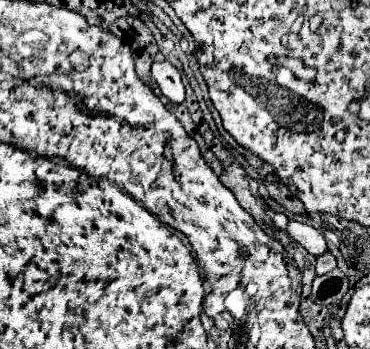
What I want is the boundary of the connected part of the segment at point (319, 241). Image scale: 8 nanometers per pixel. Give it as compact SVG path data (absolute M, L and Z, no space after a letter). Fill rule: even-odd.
M290 220L288 226L286 226L286 232L290 234L290 238L294 238L300 246L304 246L304 248L306 248L310 254L314 254L314 256L324 254L324 252L328 250L324 236L322 236L316 228L312 228L312 226L308 226L308 224Z

